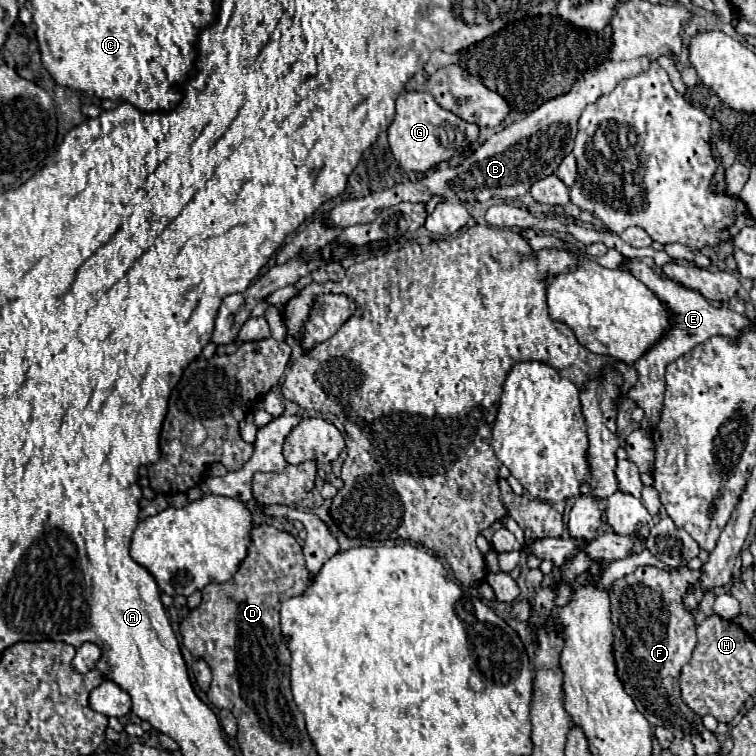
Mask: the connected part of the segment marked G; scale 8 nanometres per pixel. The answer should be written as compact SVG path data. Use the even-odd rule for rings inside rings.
M404 90L396 100L396 118L388 128L388 142L394 158L404 170L426 172L438 162L466 152L470 144L478 138L478 132L480 128L476 124L464 122L456 114L438 106L432 94L418 90Z

